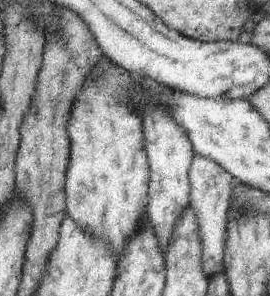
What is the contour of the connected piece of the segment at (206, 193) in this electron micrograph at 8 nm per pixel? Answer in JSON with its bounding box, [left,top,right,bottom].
[188,155,238,279]

